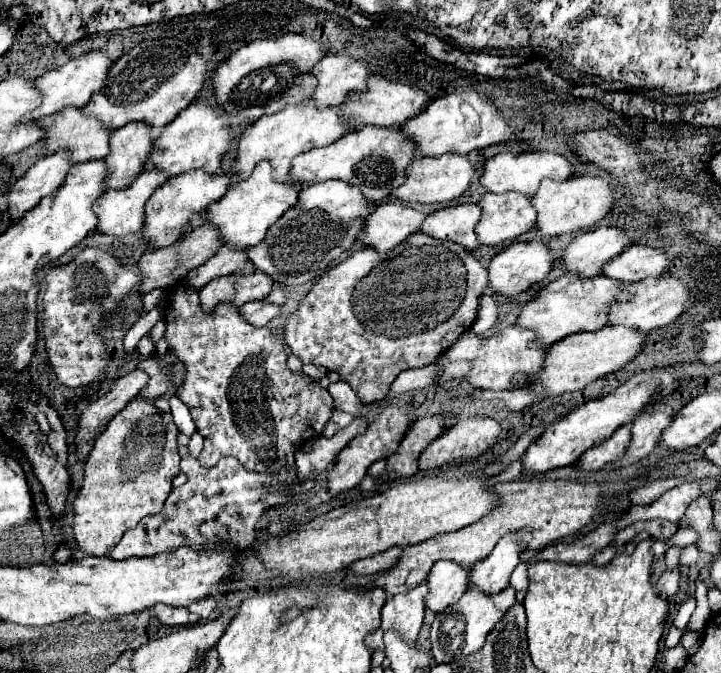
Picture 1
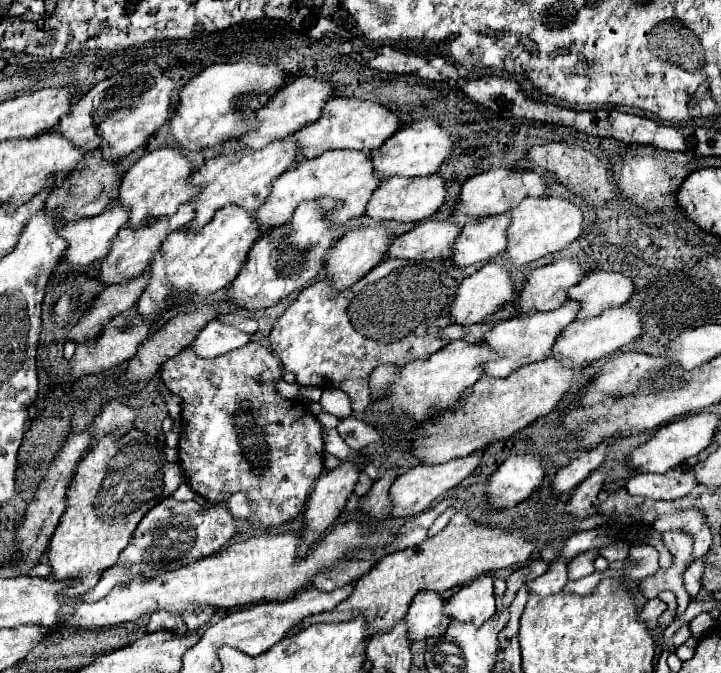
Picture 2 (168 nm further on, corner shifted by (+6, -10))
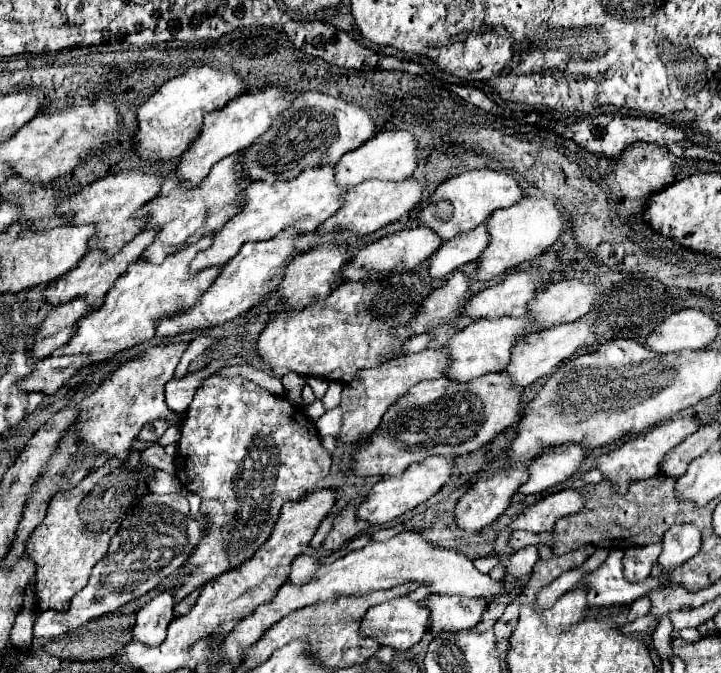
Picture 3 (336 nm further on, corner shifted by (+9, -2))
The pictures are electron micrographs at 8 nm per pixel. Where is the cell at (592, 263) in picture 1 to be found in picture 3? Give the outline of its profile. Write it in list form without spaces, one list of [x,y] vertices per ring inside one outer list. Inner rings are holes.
[[[511,273],[505,281],[483,289],[473,295],[463,309],[463,315],[471,319],[499,319],[501,315],[525,317],[527,303],[541,291],[543,285],[533,277],[533,273]]]

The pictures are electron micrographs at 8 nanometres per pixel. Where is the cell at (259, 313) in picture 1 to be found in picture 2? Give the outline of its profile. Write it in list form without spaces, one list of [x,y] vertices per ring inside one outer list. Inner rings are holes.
[[[214,319],[190,343],[190,347],[200,357],[218,357],[218,355],[224,355],[226,351],[232,351],[232,349],[238,349],[238,347],[250,343],[250,337],[252,337],[250,333],[244,333],[234,325],[222,323],[220,319]]]

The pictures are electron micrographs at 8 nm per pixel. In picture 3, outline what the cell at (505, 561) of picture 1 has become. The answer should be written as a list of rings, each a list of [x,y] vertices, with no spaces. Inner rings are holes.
[[[429,595],[421,601],[431,613],[429,631],[461,631],[479,623],[481,613],[487,609],[485,599],[467,599],[459,595]]]

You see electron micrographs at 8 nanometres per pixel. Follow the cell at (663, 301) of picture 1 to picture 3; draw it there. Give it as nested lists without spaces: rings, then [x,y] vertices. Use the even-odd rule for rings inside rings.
[[[585,321],[557,325],[551,329],[543,329],[539,333],[525,335],[525,339],[521,339],[521,343],[517,343],[517,347],[513,347],[513,355],[511,355],[509,367],[505,367],[505,373],[513,379],[513,383],[517,383],[517,387],[529,387],[539,377],[549,375],[563,359],[569,359],[577,349],[591,347],[595,341],[597,341],[597,337],[593,335],[593,325],[589,325]]]

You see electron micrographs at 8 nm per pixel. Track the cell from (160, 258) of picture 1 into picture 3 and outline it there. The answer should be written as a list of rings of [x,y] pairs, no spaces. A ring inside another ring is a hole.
[[[75,299],[71,303],[55,307],[37,327],[35,345],[31,349],[35,359],[49,357],[55,349],[63,347],[75,329],[77,319],[87,315],[87,305],[83,299]]]

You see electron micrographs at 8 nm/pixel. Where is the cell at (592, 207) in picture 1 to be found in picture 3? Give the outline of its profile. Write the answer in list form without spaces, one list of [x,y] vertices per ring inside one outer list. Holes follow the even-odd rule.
[[[523,197],[521,201],[507,209],[497,209],[493,215],[489,215],[485,225],[491,241],[479,257],[479,265],[475,271],[479,281],[491,281],[493,277],[517,267],[519,263],[541,255],[547,247],[551,247],[559,239],[563,229],[563,215],[549,199]]]

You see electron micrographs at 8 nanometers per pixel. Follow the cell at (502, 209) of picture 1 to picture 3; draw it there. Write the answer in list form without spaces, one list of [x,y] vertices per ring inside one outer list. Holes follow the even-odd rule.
[[[479,225],[473,231],[467,231],[449,239],[447,243],[441,245],[441,249],[437,249],[431,255],[429,267],[427,267],[429,275],[433,279],[447,277],[449,273],[457,271],[465,263],[475,261],[481,255],[481,251],[487,247],[487,243],[489,243],[489,233],[485,225]]]

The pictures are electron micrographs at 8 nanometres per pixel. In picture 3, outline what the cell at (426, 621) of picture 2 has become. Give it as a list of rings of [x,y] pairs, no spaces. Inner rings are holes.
[[[395,597],[387,603],[375,605],[367,611],[367,615],[361,621],[361,631],[367,637],[373,637],[373,641],[377,641],[379,645],[393,647],[397,651],[407,651],[409,647],[419,643],[427,627],[429,627],[429,611],[419,603],[411,601],[409,597]]]

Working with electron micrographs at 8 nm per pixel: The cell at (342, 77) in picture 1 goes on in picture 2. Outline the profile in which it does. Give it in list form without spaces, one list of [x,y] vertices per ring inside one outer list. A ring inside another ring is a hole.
[[[302,75],[302,77],[296,77],[294,81],[288,81],[284,85],[282,91],[278,91],[258,113],[256,113],[256,119],[258,119],[258,129],[256,131],[250,131],[246,135],[242,135],[238,141],[244,143],[246,147],[250,149],[262,149],[266,147],[270,141],[274,139],[282,139],[282,137],[288,137],[296,131],[300,131],[304,125],[308,123],[314,123],[316,119],[320,119],[322,115],[322,107],[326,105],[328,99],[334,97],[334,85],[324,79],[324,77],[310,77],[310,75]]]

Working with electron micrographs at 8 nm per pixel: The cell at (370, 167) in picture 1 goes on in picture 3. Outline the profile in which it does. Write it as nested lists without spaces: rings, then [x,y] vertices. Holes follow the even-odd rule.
[[[331,165],[307,167],[299,177],[291,181],[275,181],[273,185],[263,181],[249,183],[249,187],[241,193],[241,199],[237,199],[241,205],[239,213],[231,217],[219,231],[215,231],[213,245],[193,259],[191,273],[203,271],[207,267],[223,267],[247,241],[273,239],[285,227],[297,227],[301,233],[315,231],[319,223],[323,223],[341,207],[339,199],[341,189],[335,185],[335,173]]]

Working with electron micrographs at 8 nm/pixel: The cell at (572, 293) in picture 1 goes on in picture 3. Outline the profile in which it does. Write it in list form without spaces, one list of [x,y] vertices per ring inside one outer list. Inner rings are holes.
[[[501,317],[501,319],[481,319],[467,325],[463,331],[455,333],[445,349],[449,351],[449,371],[445,371],[447,379],[457,381],[471,381],[475,377],[481,377],[485,373],[497,373],[503,371],[511,357],[513,343],[523,337],[523,331],[529,327],[531,317]]]

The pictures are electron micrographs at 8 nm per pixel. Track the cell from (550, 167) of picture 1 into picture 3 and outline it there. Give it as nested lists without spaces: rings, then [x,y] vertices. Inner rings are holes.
[[[477,169],[477,171],[465,171],[457,177],[447,179],[445,183],[441,183],[435,193],[425,201],[423,209],[417,211],[415,219],[413,213],[405,225],[405,229],[409,227],[431,227],[433,231],[437,231],[437,235],[441,235],[443,241],[453,239],[455,235],[463,233],[463,231],[471,231],[473,227],[481,225],[495,209],[503,209],[503,207],[511,207],[513,203],[517,203],[523,197],[523,191],[519,187],[519,183],[507,175],[505,171],[491,171],[491,169]],[[449,203],[453,209],[453,215],[449,219]]]

